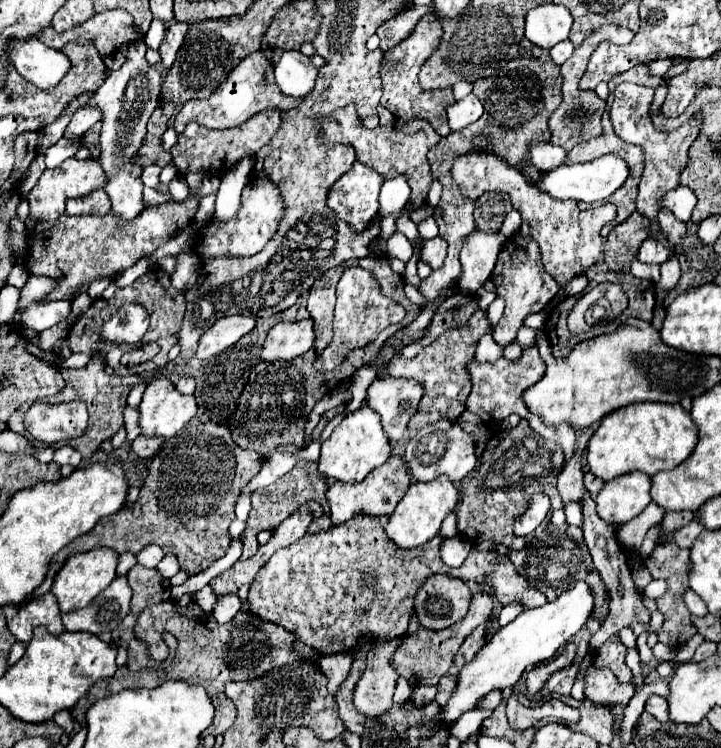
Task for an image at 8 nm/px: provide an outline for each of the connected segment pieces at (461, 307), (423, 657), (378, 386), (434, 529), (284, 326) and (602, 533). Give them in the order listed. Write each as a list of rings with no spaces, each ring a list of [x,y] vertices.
[[[454,293],[452,297],[448,297],[440,307],[438,311],[434,313],[432,317],[432,323],[428,325],[426,329],[426,335],[422,339],[418,339],[416,343],[410,343],[408,347],[402,349],[402,355],[406,359],[412,359],[416,357],[422,347],[430,345],[438,335],[442,335],[446,329],[450,329],[452,325],[458,325],[462,323],[464,319],[468,319],[474,311],[478,309],[478,303],[476,303],[476,297],[474,295],[464,295],[464,293]]]
[[[478,591],[472,595],[472,601],[470,601],[470,609],[466,613],[466,617],[458,623],[454,623],[452,627],[448,629],[442,629],[442,631],[428,631],[428,629],[418,629],[416,633],[408,635],[404,639],[404,643],[400,645],[400,649],[394,653],[392,661],[394,661],[394,667],[396,671],[408,679],[408,683],[412,687],[416,685],[436,685],[438,679],[450,669],[452,661],[454,661],[454,655],[456,651],[460,649],[460,645],[464,643],[464,639],[482,623],[488,621],[492,613],[492,597],[488,591]]]
[[[376,379],[366,391],[366,405],[382,415],[382,427],[392,443],[400,441],[408,419],[422,397],[422,387],[408,379]]]
[[[446,475],[436,477],[430,483],[420,483],[420,481],[412,483],[408,487],[406,495],[398,501],[394,513],[390,515],[390,519],[384,527],[386,535],[390,537],[390,541],[394,541],[394,545],[398,545],[398,549],[418,547],[438,535],[444,517],[450,511],[454,511],[456,503],[458,503],[458,489],[452,485],[452,481]]]
[[[302,319],[296,323],[280,321],[268,331],[268,337],[260,349],[260,359],[262,361],[276,361],[276,359],[290,361],[306,353],[312,347],[312,343],[314,343],[312,319]]]
[[[584,495],[584,503],[582,503],[582,511],[584,511],[584,541],[588,545],[588,551],[594,559],[594,565],[606,585],[606,591],[608,591],[608,615],[602,623],[602,627],[592,635],[590,639],[590,647],[592,649],[598,649],[602,643],[606,643],[612,635],[618,635],[620,629],[624,627],[630,627],[636,635],[644,633],[648,623],[650,623],[650,613],[648,609],[644,607],[642,603],[642,597],[638,591],[630,591],[630,589],[636,589],[634,581],[632,581],[632,575],[630,575],[630,569],[626,565],[626,553],[624,549],[618,545],[614,533],[612,533],[612,525],[608,525],[606,521],[602,521],[596,513],[596,503],[590,495]]]

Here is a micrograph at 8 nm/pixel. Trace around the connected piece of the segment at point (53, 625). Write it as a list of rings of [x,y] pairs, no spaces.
[[[52,593],[34,597],[32,601],[24,603],[12,619],[8,619],[8,629],[20,643],[28,643],[32,639],[34,627],[38,625],[44,625],[52,635],[60,635],[64,631],[60,609]]]

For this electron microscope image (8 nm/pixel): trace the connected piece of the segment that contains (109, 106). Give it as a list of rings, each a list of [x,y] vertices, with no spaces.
[[[132,41],[124,43],[120,51],[126,57],[126,63],[108,77],[102,87],[96,91],[94,99],[90,105],[96,105],[102,109],[102,133],[100,133],[100,145],[102,145],[102,155],[100,155],[100,165],[104,167],[106,175],[110,177],[108,185],[104,191],[108,193],[112,201],[112,213],[124,221],[130,223],[134,217],[138,217],[144,209],[142,203],[142,189],[144,183],[140,179],[142,167],[132,163],[132,157],[140,149],[144,135],[146,135],[146,121],[152,115],[152,111],[158,105],[158,95],[160,95],[160,73],[156,67],[150,67],[144,59],[146,45],[144,41]]]

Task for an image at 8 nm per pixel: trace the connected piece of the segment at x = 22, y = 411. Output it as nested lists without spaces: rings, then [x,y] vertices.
[[[30,403],[28,405],[22,405],[16,413],[12,413],[12,417],[8,419],[8,425],[14,433],[20,433],[26,437],[26,427],[24,427],[24,415],[26,415],[26,409],[30,409]]]

